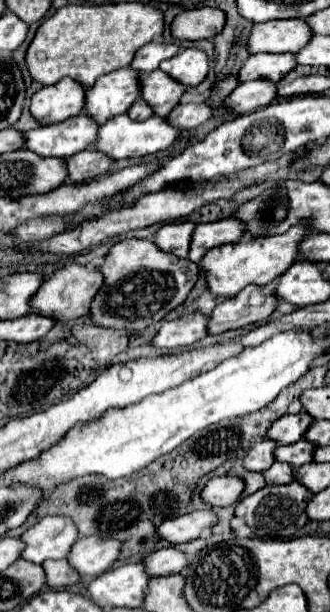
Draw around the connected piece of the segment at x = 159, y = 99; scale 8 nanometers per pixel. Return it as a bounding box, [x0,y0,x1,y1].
[139,69,185,117]

